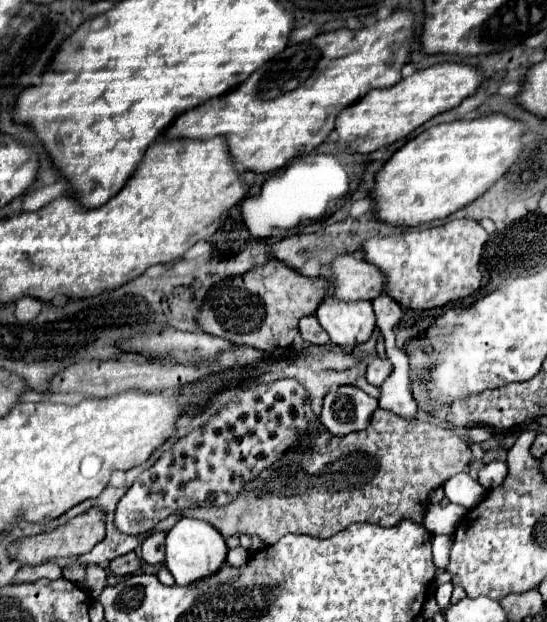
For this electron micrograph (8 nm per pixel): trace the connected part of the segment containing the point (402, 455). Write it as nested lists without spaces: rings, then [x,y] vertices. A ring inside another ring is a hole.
[[[383,408],[373,414],[367,430],[351,432],[347,436],[333,436],[319,420],[315,420],[309,424],[309,432],[295,440],[273,466],[265,468],[255,480],[251,480],[237,500],[225,506],[185,510],[183,516],[207,520],[223,536],[257,534],[267,546],[275,544],[275,540],[285,534],[329,538],[353,522],[371,522],[387,528],[403,520],[421,524],[429,506],[429,494],[443,486],[451,476],[465,470],[469,460],[471,450],[459,436],[457,428],[435,426],[429,420],[403,420],[395,412]]]

